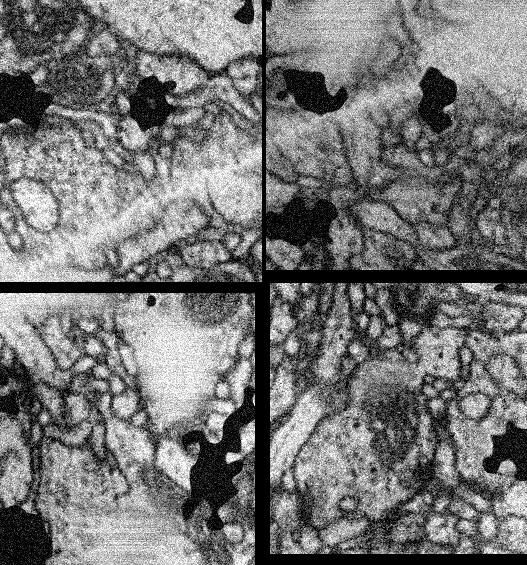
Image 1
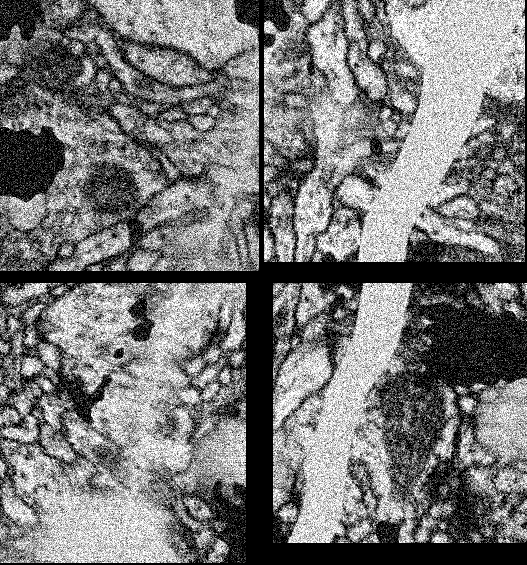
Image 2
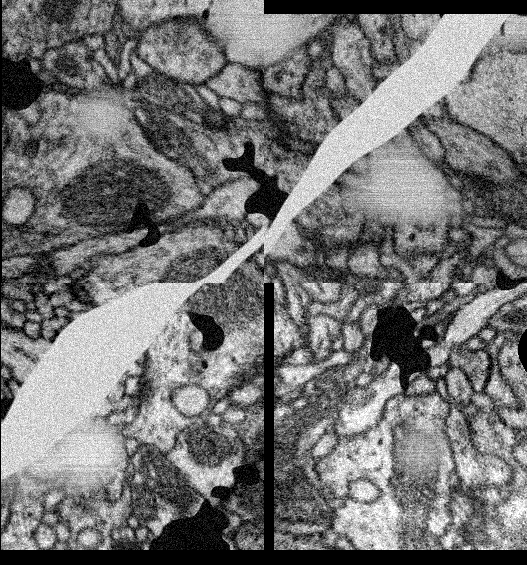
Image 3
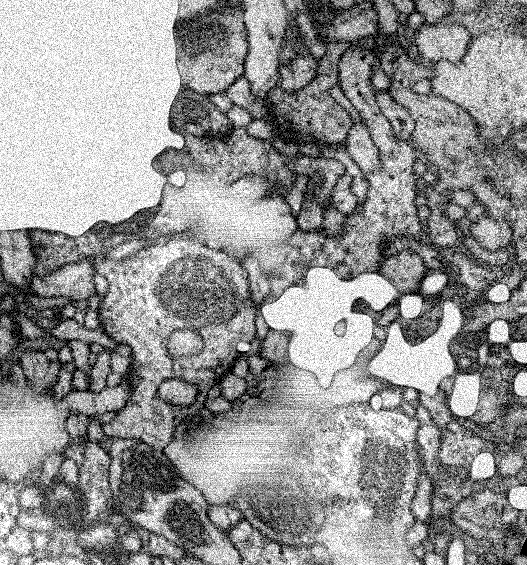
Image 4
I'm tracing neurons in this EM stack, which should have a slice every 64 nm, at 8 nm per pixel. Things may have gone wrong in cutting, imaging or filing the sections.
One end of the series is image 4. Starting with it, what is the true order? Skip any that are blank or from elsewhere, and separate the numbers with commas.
4, 3, 2, 1

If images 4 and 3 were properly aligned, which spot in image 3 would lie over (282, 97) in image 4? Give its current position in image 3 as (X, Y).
(276, 94)

